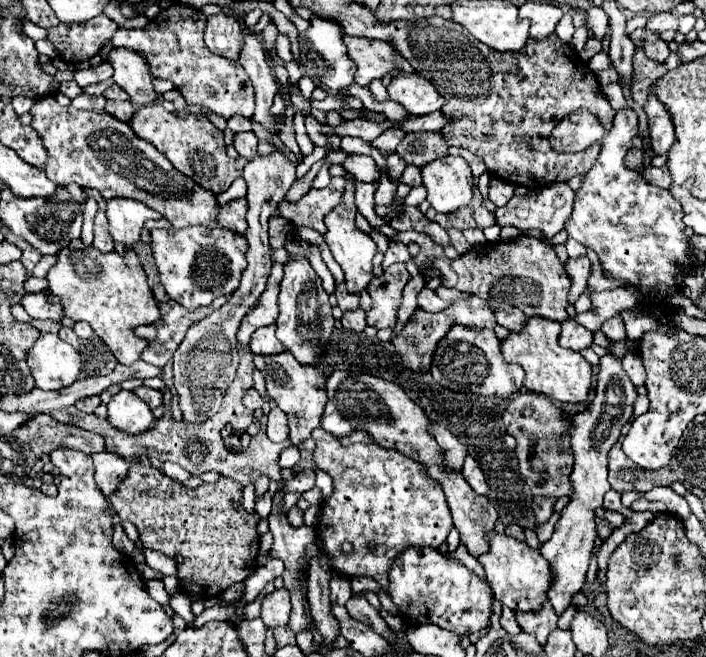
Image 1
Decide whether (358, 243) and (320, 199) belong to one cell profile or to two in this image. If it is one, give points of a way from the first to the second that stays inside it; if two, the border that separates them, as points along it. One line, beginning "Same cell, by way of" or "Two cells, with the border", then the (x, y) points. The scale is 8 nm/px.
Two cells, with the border (324, 235), (327, 232), (327, 226), (324, 222), (326, 214), (342, 203), (347, 182), (345, 176)

